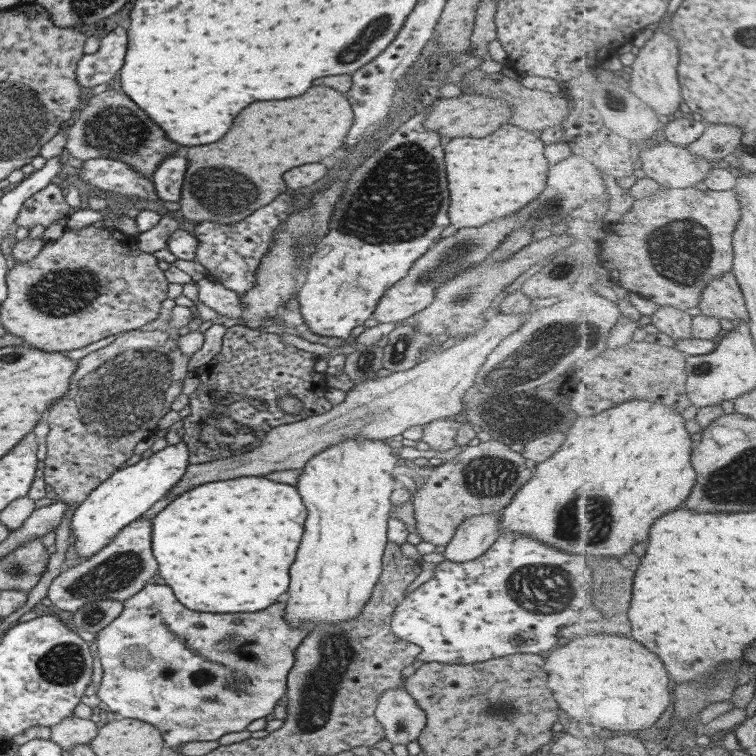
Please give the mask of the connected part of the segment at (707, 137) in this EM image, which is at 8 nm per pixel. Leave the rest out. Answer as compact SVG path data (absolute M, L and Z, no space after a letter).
M707 124L704 135L687 147L697 156L711 155L717 160L724 154L732 154L742 145L743 130L733 124Z

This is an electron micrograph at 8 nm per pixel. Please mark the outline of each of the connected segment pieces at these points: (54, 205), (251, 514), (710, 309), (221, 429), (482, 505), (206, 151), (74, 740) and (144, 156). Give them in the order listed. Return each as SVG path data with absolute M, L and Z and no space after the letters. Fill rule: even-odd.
M49 183L45 188L31 194L21 204L15 220L15 227L31 229L40 225L45 229L60 218L69 214L69 205L65 203L64 193L59 186Z
M243 476L201 484L165 506L151 526L151 550L159 566L161 580L171 586L175 598L195 612L259 612L287 590L287 572L295 560L303 536L305 506L297 489L288 484L269 482L261 476Z
M727 272L721 278L715 278L707 284L699 306L701 314L719 320L750 320L745 294L734 272Z
M241 324L226 328L221 338L220 352L210 360L210 363L203 364L195 371L199 384L194 392L189 394L188 406L181 417L184 428L181 440L189 450L189 464L211 461L215 456L221 456L221 450L229 454L249 452L261 444L263 436L271 428L320 415L331 409L331 404L324 397L326 375L313 369L316 360L313 353L281 342L281 337L276 333L259 332ZM283 395L297 396L301 402L301 409L297 414L283 414L277 402L273 402Z
M491 439L467 446L457 456L432 468L421 488L408 498L413 507L417 536L433 546L445 546L465 518L501 511L531 475L532 469L525 466L522 455L506 444Z
M313 86L303 96L289 100L263 100L249 104L247 108L243 108L243 112L235 116L229 132L221 140L205 146L187 148L183 156L187 158L187 168L178 200L179 209L167 211L167 214L176 220L179 230L185 230L191 235L197 225L195 222L210 221L227 225L241 221L245 216L255 212L261 204L269 204L277 194L285 190L285 184L281 180L283 172L299 164L319 162L321 158L337 150L343 144L351 124L353 124L353 112L347 98L341 92L331 90L327 86Z
M71 717L61 720L59 724L51 726L50 740L62 750L71 751L77 744L89 744L91 738L97 734L97 726L91 720Z
M107 88L87 100L83 110L76 111L69 122L65 152L75 159L112 159L127 164L141 176L151 179L155 167L168 157L177 155L181 146L167 140L163 130L149 120L123 92Z

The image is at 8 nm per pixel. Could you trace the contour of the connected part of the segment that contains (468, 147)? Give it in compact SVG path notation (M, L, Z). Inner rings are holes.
M506 123L485 138L453 138L445 144L445 172L449 188L449 222L455 229L483 226L515 214L537 198L545 186L545 158L541 140Z

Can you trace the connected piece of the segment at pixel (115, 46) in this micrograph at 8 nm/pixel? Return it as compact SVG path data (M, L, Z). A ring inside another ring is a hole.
M113 28L107 36L98 42L98 48L92 54L84 54L76 64L75 78L81 87L92 89L113 78L125 56L127 32L123 28Z

